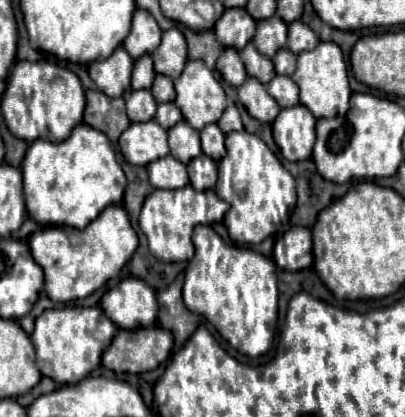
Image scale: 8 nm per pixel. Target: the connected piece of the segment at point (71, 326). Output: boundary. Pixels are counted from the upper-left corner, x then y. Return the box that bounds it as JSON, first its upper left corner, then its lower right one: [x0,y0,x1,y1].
[32,307,118,385]

